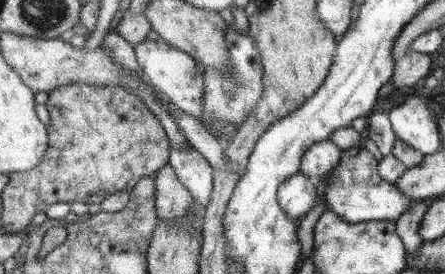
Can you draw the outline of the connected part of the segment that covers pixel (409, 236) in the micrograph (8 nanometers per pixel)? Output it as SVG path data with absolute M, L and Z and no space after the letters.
M418 202L409 211L403 212L401 218L396 222L396 232L405 245L408 254L419 252L419 248L426 242L419 228L421 228L421 220L425 212L428 210L428 202Z

